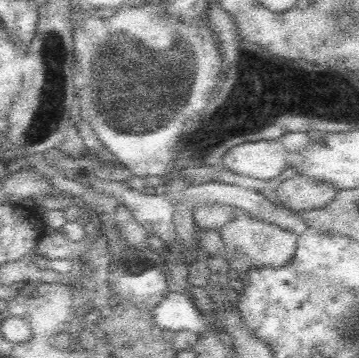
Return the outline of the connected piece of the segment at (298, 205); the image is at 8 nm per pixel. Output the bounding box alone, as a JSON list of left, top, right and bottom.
[275,175,337,211]

